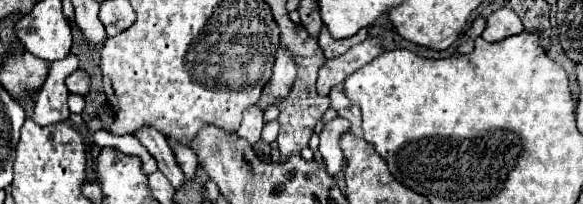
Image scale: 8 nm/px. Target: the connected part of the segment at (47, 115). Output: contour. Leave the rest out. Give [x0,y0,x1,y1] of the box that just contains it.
[31,55,79,127]

